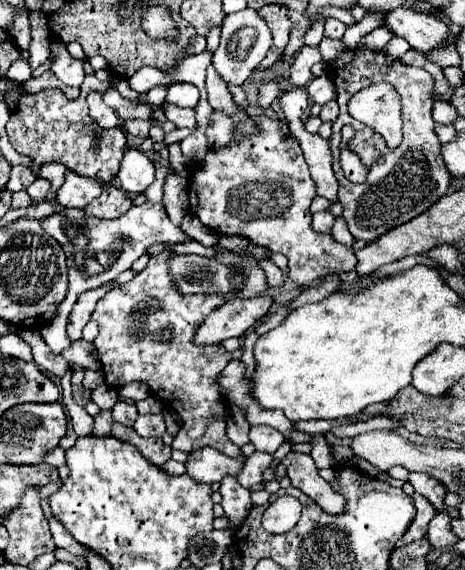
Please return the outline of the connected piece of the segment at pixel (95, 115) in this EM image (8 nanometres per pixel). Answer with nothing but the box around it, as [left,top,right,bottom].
[87,93,121,129]

